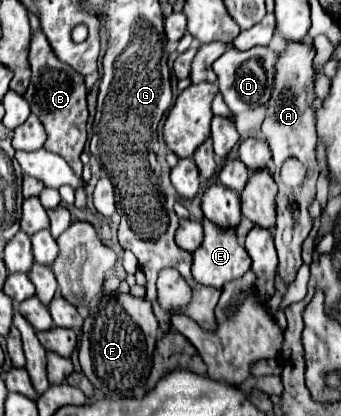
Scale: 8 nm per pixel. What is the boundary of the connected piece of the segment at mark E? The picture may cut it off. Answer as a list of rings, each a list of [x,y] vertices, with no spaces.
[[[204,219],[204,241],[202,245],[192,253],[194,261],[192,261],[192,275],[198,283],[202,285],[210,285],[210,287],[222,287],[224,283],[242,277],[242,273],[246,273],[246,269],[250,269],[250,255],[246,253],[246,249],[236,241],[236,233],[234,229],[220,229],[216,223]]]

